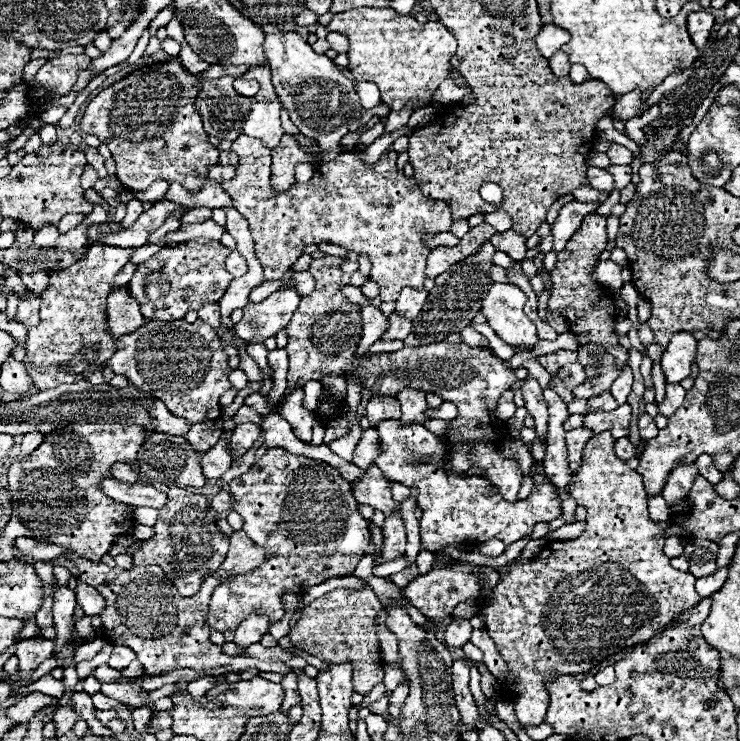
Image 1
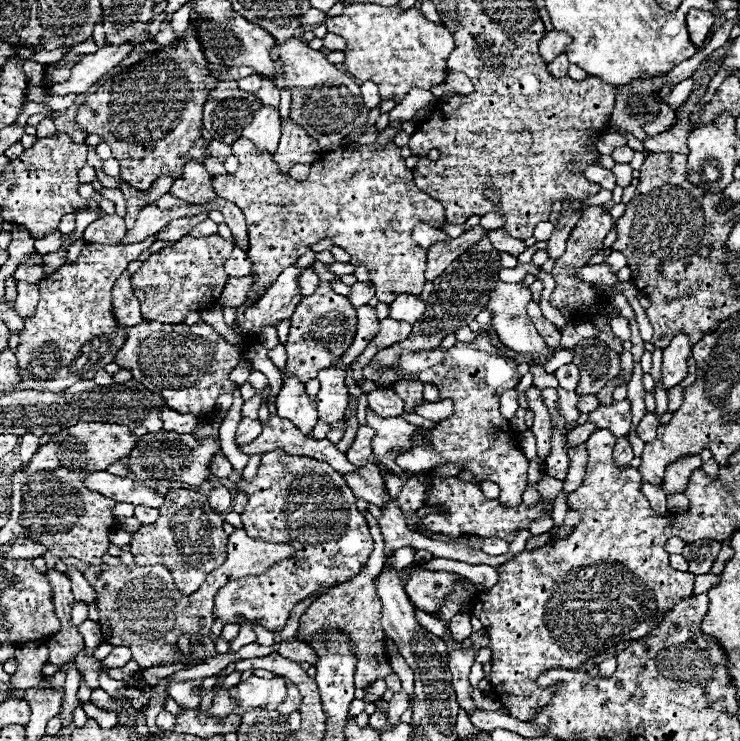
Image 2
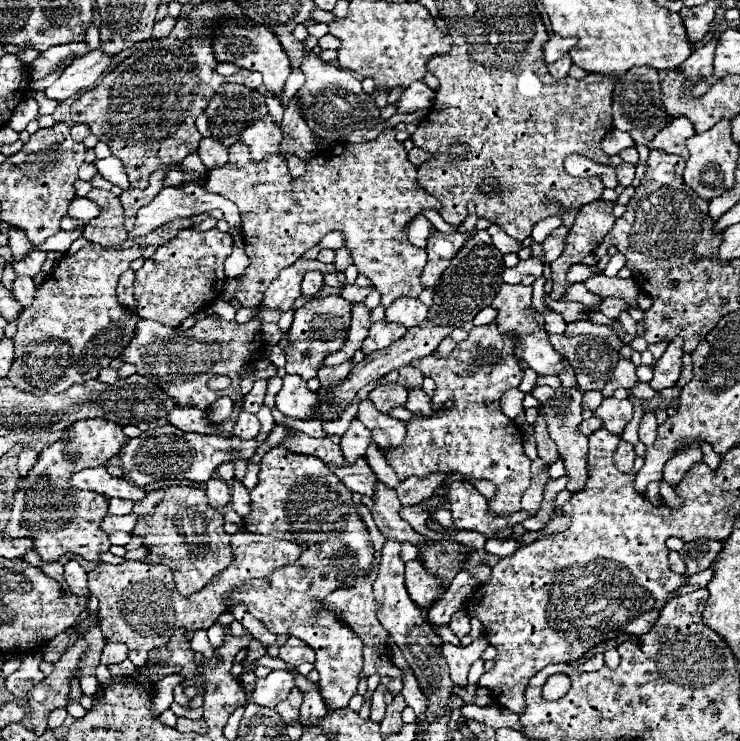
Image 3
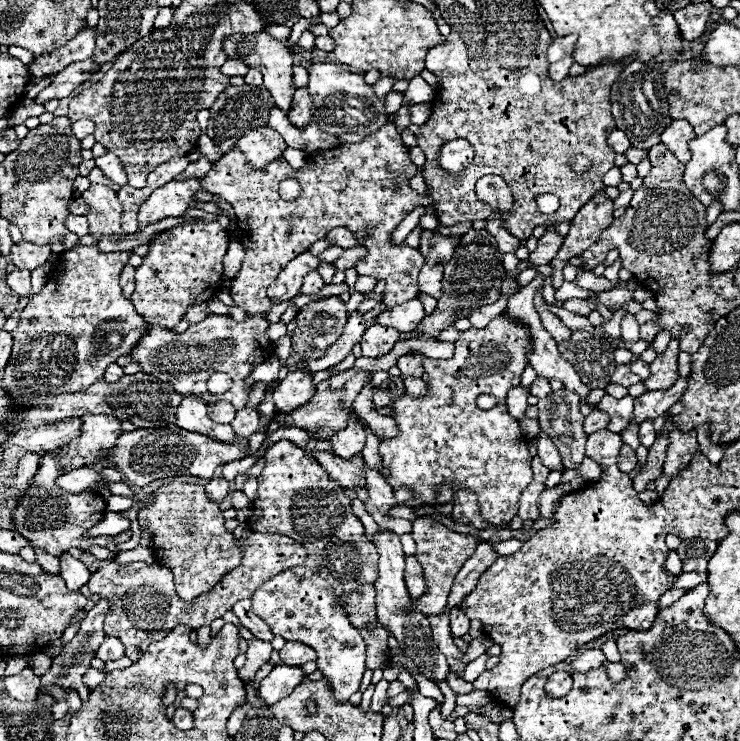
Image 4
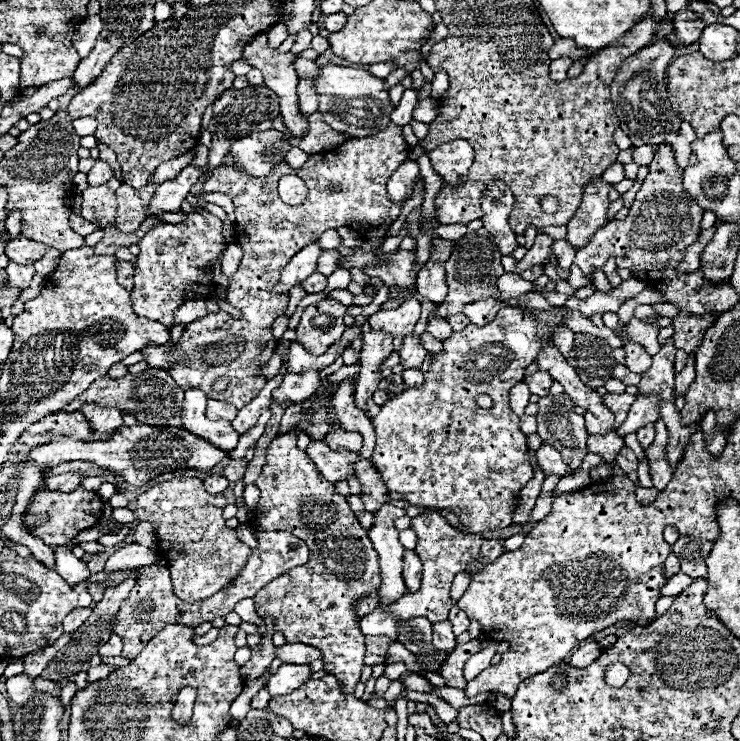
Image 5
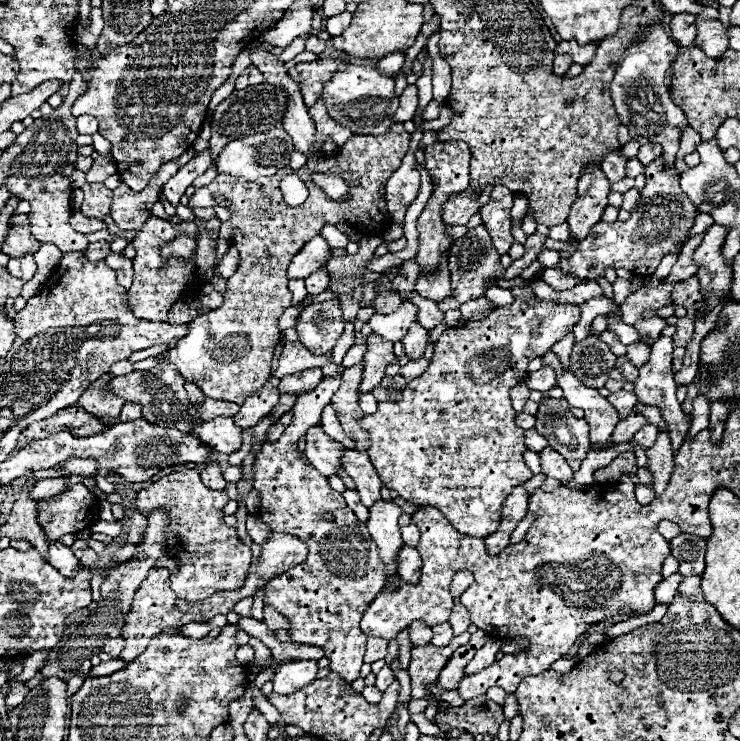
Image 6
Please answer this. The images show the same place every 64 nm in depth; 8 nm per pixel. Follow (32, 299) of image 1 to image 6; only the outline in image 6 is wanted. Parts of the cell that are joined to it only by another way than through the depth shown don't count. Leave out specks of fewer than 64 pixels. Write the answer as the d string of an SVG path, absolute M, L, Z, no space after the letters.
M26 254L22 258L10 258L8 272L12 276L16 276L16 278L22 278L24 282L32 280L32 276L36 274L36 262L34 262L32 254Z

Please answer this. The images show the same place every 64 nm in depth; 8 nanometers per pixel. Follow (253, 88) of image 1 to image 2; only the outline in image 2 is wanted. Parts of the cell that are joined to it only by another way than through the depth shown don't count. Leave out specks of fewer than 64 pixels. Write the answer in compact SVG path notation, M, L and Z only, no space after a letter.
M252 74L248 78L238 80L238 88L244 90L244 92L256 92L260 86L262 86L262 78L258 74Z

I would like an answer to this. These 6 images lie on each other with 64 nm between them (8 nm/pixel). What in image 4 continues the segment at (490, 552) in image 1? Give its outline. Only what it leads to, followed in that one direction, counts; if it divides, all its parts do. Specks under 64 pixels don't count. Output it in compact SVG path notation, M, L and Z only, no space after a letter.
M510 538L510 540L504 540L504 542L496 542L494 544L494 550L502 556L502 554L516 552L520 546L522 546L522 542L518 542L518 538Z

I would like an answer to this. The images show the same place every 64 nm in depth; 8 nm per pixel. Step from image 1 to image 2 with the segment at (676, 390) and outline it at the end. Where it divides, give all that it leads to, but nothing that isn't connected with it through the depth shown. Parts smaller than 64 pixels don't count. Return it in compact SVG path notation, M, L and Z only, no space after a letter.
M674 386L668 390L668 398L670 398L670 406L668 406L668 412L676 412L682 404L682 388L680 386Z

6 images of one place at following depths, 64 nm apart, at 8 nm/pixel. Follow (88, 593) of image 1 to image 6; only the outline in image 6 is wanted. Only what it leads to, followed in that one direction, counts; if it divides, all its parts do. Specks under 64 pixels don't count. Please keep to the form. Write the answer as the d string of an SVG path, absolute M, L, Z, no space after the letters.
M50 542L48 544L48 562L56 570L64 572L64 576L72 576L72 572L76 572L76 566L78 566L78 560L74 558L72 550L66 548L60 542Z

